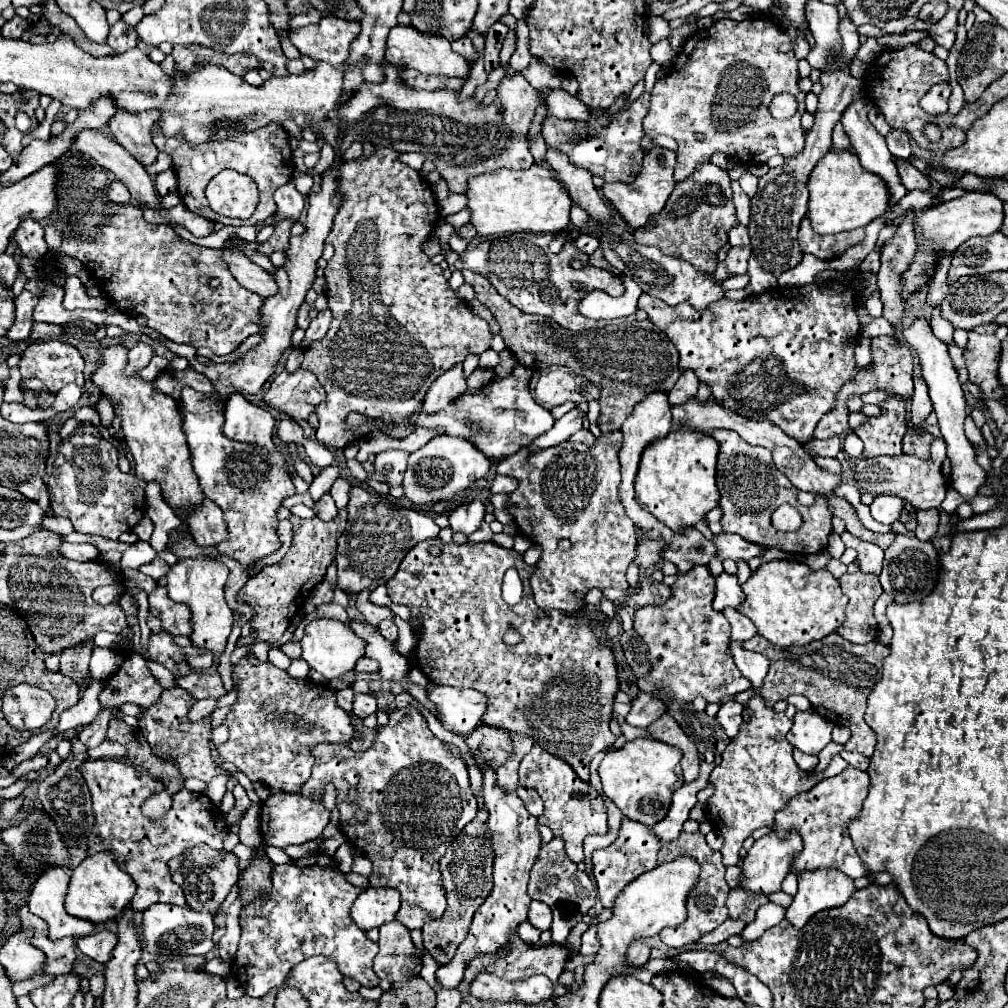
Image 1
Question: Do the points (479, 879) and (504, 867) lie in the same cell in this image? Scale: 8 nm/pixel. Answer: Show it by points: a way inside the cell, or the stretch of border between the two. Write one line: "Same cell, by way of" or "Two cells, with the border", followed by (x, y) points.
Two cells, with the border (473, 918), (479, 907), (485, 902), (485, 899), (491, 894), (494, 885), (492, 876), (494, 851), (492, 844), (490, 844), (489, 831)

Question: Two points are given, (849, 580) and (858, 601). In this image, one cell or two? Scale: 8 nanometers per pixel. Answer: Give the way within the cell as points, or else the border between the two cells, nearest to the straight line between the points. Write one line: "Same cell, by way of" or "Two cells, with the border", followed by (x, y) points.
Same cell, by way of (852, 592)

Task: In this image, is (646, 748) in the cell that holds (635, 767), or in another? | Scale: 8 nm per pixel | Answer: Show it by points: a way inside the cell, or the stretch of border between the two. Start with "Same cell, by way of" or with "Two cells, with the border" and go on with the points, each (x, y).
Same cell, by way of (648, 758)

